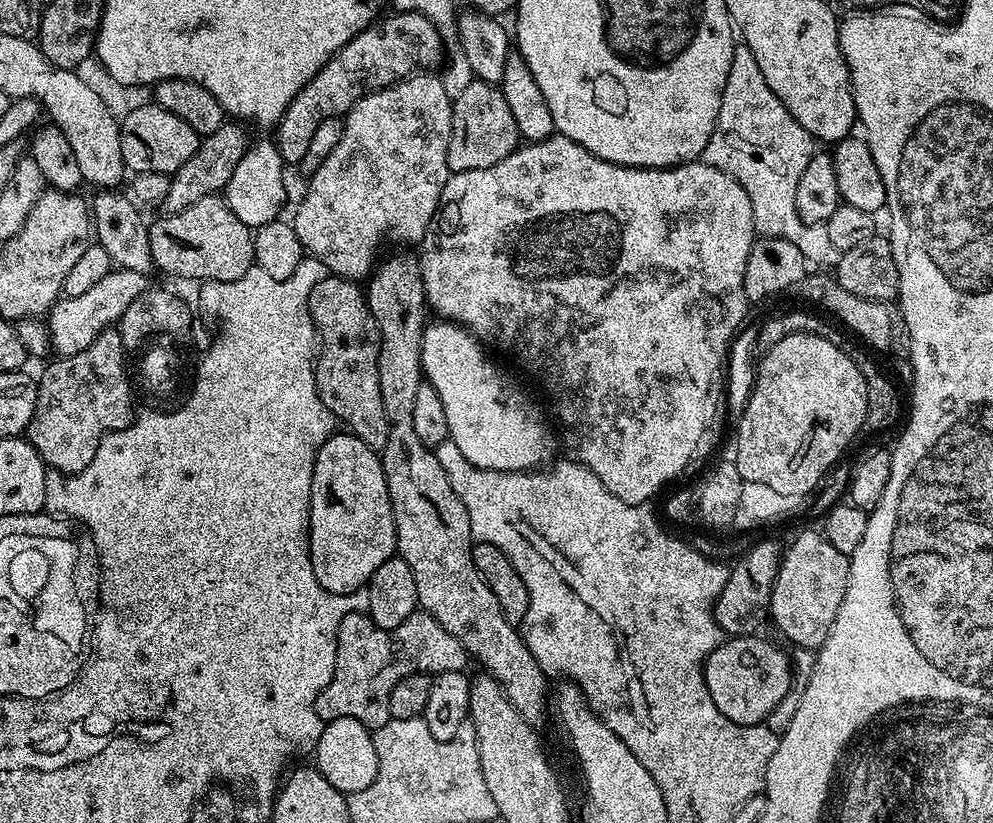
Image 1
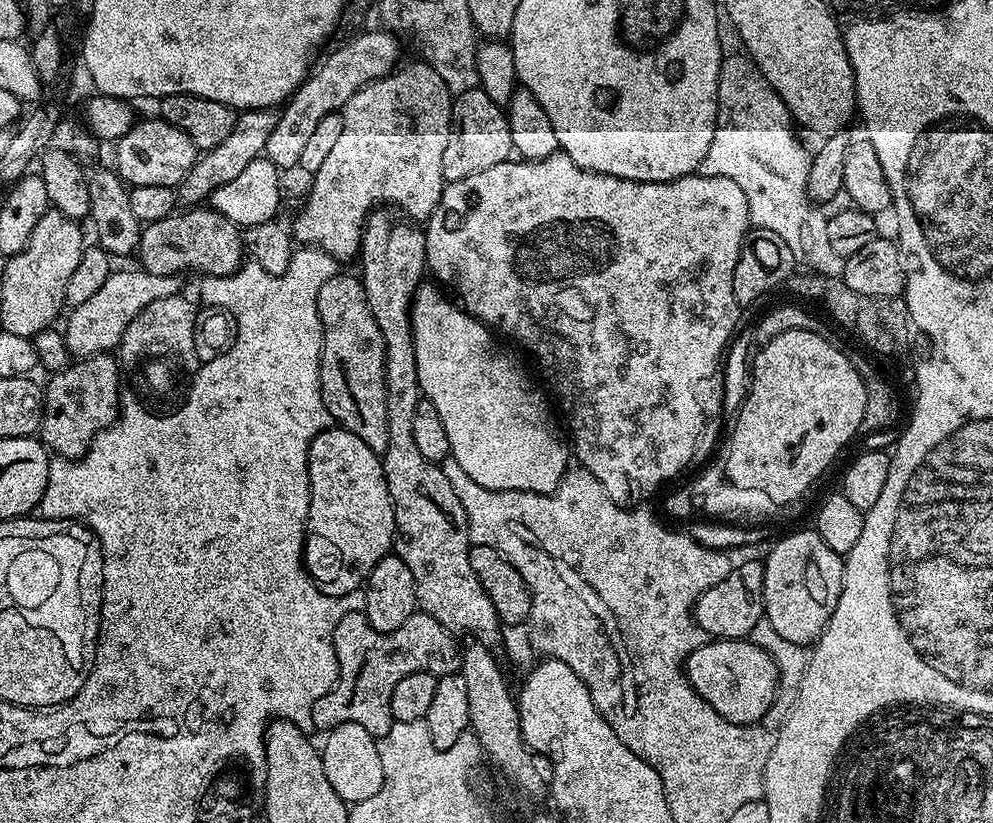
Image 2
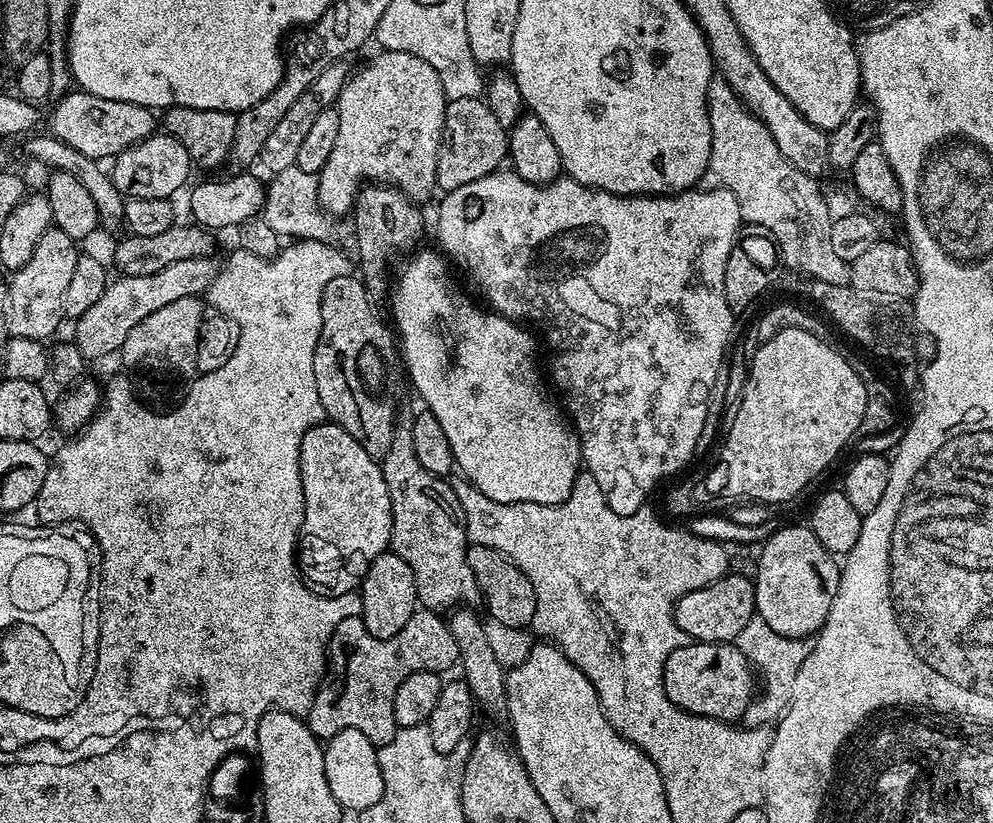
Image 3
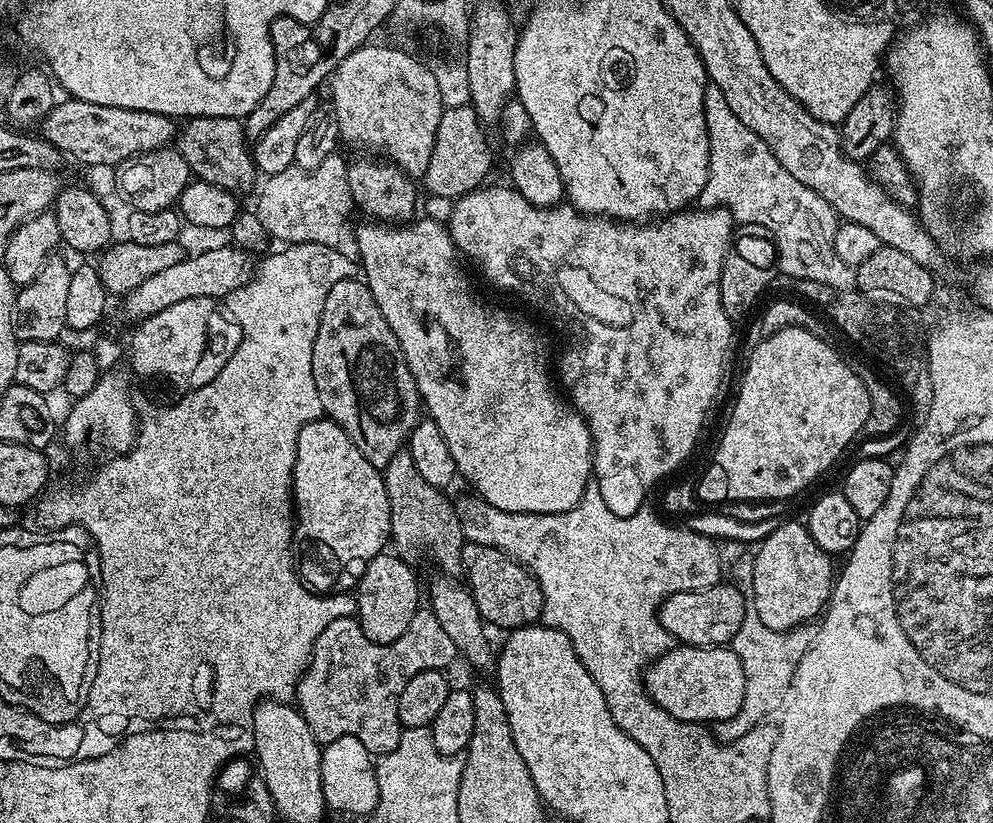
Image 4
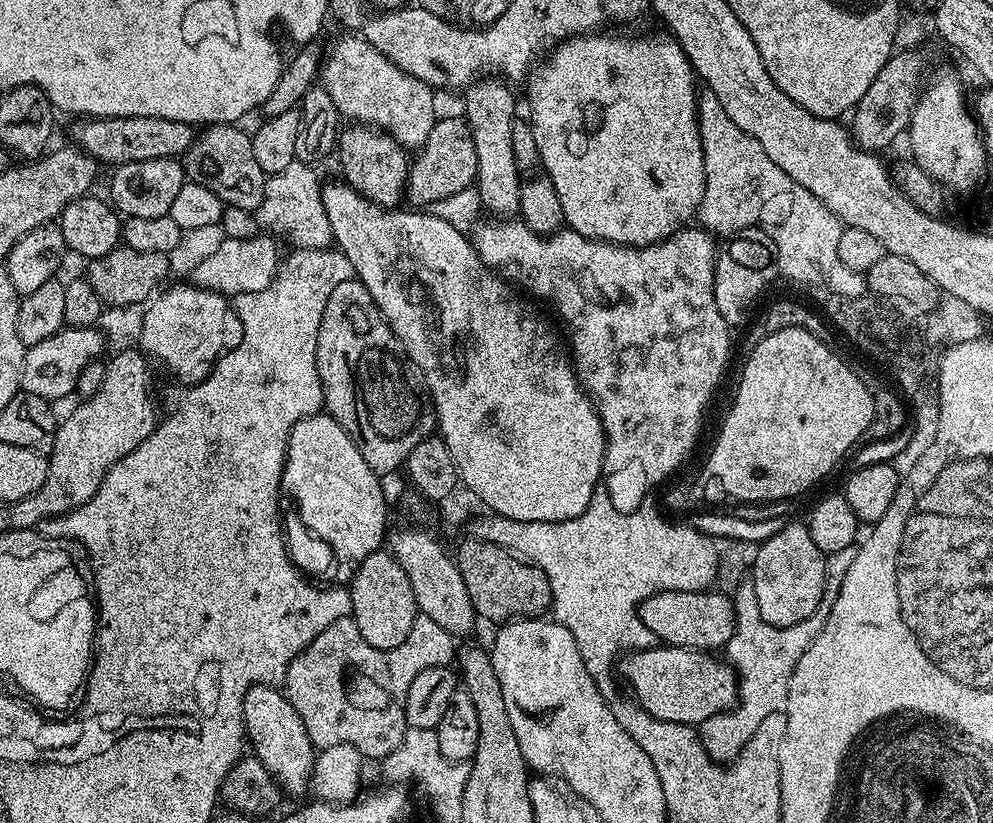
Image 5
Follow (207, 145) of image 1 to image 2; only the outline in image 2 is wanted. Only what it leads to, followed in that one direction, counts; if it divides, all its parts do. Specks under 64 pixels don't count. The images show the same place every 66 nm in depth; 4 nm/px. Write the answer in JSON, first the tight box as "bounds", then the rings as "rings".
{"bounds":[178,108,278,206],"rings":[[[257,108],[244,110],[237,115],[230,134],[218,146],[209,152],[200,152],[196,157],[196,165],[186,174],[186,178],[178,186],[178,200],[184,206],[200,206],[205,203],[222,186],[241,179],[244,172],[256,159],[264,156],[264,147],[270,138],[270,133],[278,126],[276,108]]]}

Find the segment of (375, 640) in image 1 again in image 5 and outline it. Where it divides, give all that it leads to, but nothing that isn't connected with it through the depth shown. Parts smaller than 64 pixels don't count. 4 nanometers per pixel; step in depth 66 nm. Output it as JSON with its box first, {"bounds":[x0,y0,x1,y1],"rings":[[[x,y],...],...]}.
{"bounds":[282,615,457,761],"rings":[[[417,615],[410,634],[402,646],[378,650],[362,638],[351,616],[330,622],[310,646],[301,650],[286,670],[282,691],[290,706],[298,710],[313,748],[329,748],[349,744],[369,761],[383,761],[402,742],[406,722],[406,694],[410,682],[422,670],[443,668],[456,659],[457,641],[438,622]]]}

